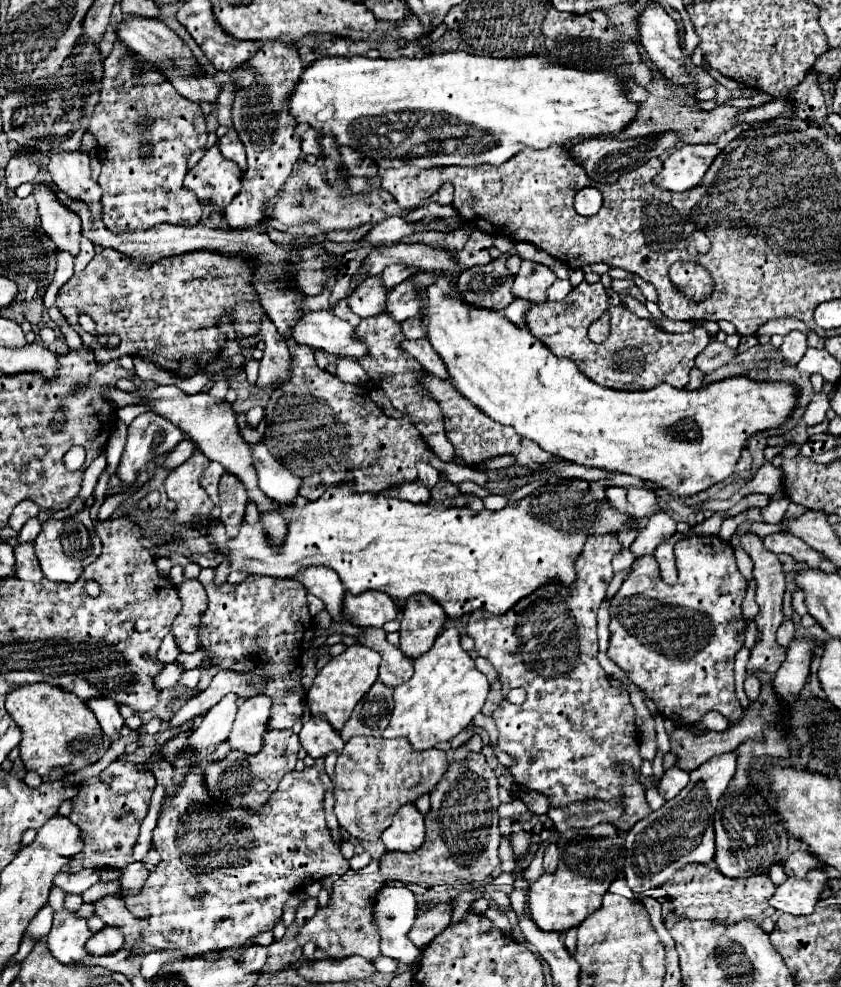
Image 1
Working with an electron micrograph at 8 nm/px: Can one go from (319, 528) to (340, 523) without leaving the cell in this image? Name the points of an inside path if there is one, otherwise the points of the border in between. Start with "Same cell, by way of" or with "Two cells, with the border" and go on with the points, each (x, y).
Same cell, by way of (329, 526)

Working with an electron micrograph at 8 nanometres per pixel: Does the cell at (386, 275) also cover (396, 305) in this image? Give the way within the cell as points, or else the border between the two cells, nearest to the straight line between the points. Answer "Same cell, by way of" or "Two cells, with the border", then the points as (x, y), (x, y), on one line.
Two cells, with the border (390, 289), (396, 288), (399, 284), (401, 284), (401, 282), (410, 279), (410, 277), (413, 277), (414, 275), (417, 275), (420, 271)

